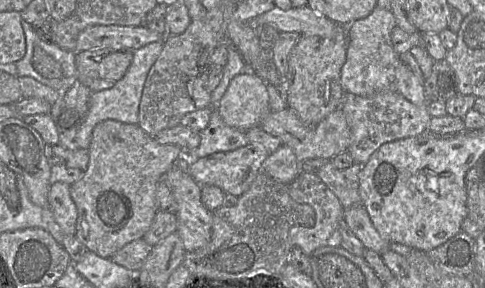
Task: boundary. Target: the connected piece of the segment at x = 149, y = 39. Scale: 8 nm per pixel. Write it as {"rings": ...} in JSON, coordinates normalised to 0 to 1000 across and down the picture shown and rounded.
{"rings":[[[192,87],[163,118],[155,184],[221,163],[280,174],[307,149],[338,142],[340,128],[342,122],[311,108],[295,87]]]}

